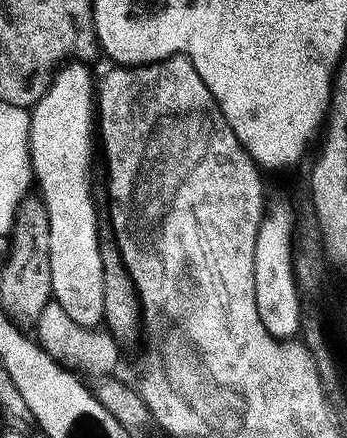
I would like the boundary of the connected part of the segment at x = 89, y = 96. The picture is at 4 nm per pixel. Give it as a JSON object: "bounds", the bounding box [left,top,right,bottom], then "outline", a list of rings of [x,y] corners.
{"bounds":[29,59,103,326],"outline":[[[76,59],[62,64],[53,74],[53,82],[38,99],[29,114],[29,164],[36,192],[45,205],[51,231],[51,287],[52,300],[75,323],[98,326],[103,311],[103,259],[101,239],[97,229],[97,209],[93,206],[93,189],[89,186],[89,168],[93,165],[95,147],[95,77],[89,74],[90,66]]]}

